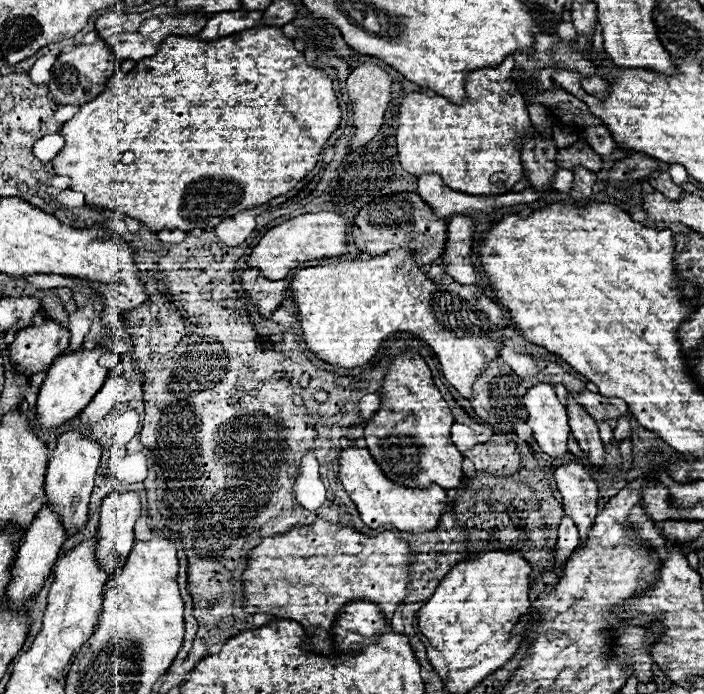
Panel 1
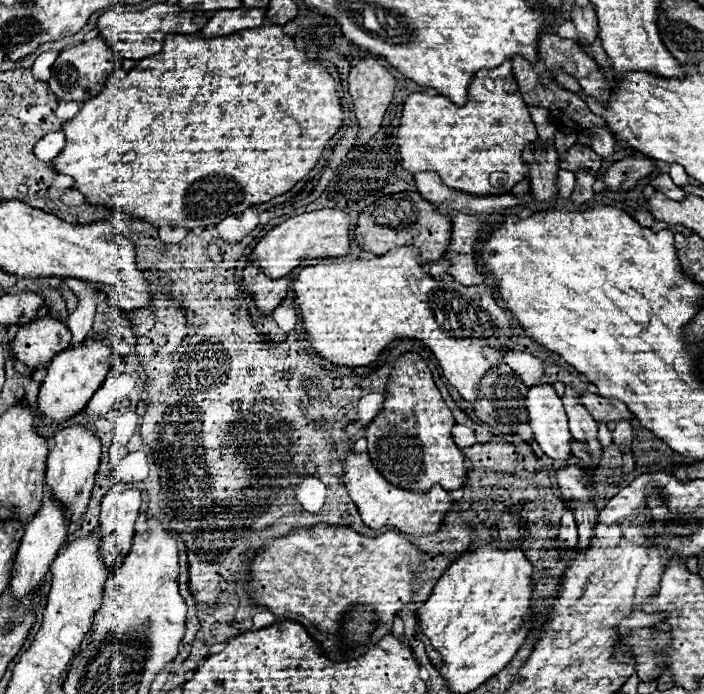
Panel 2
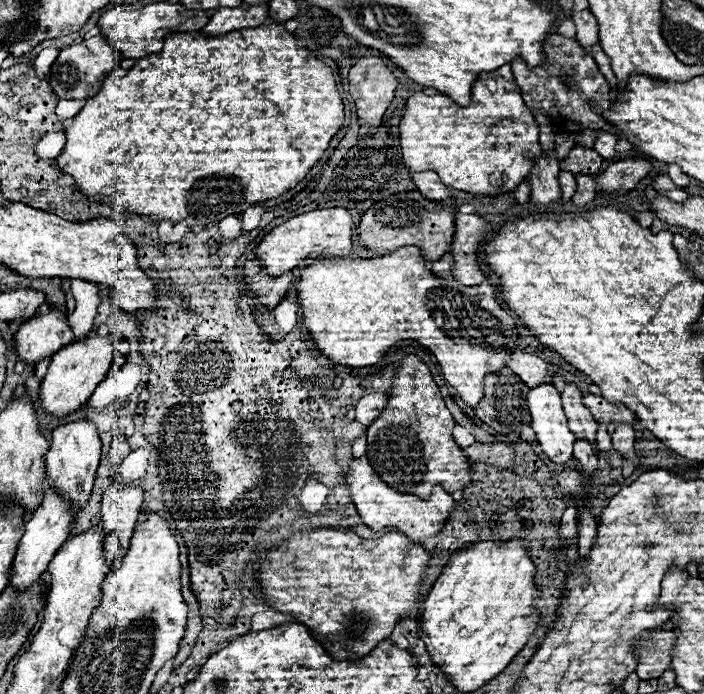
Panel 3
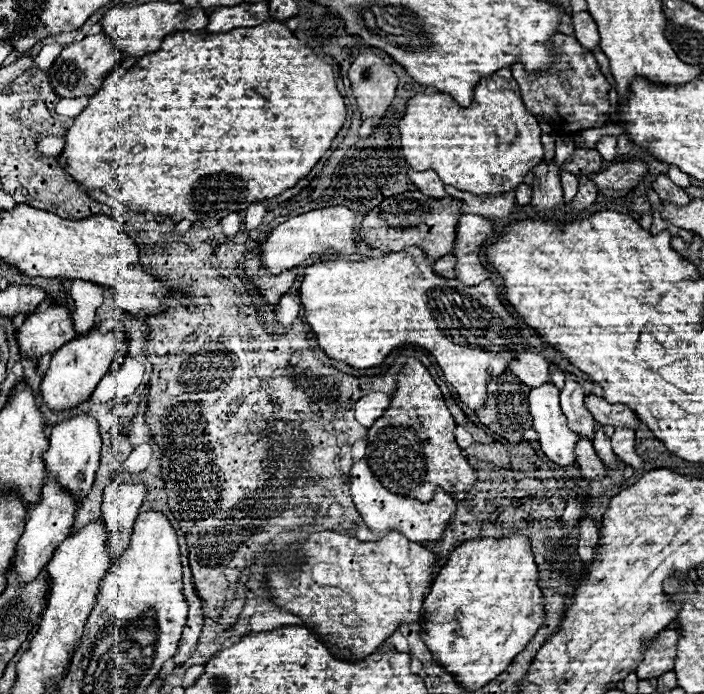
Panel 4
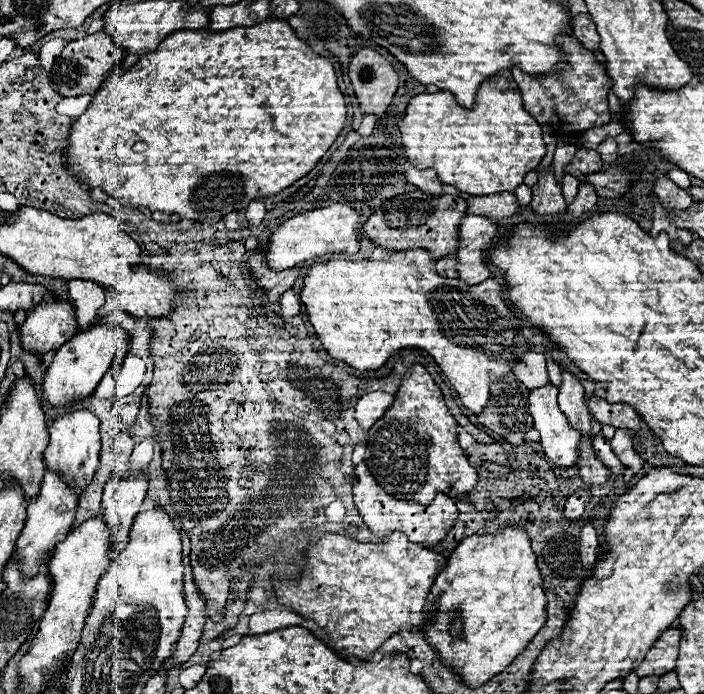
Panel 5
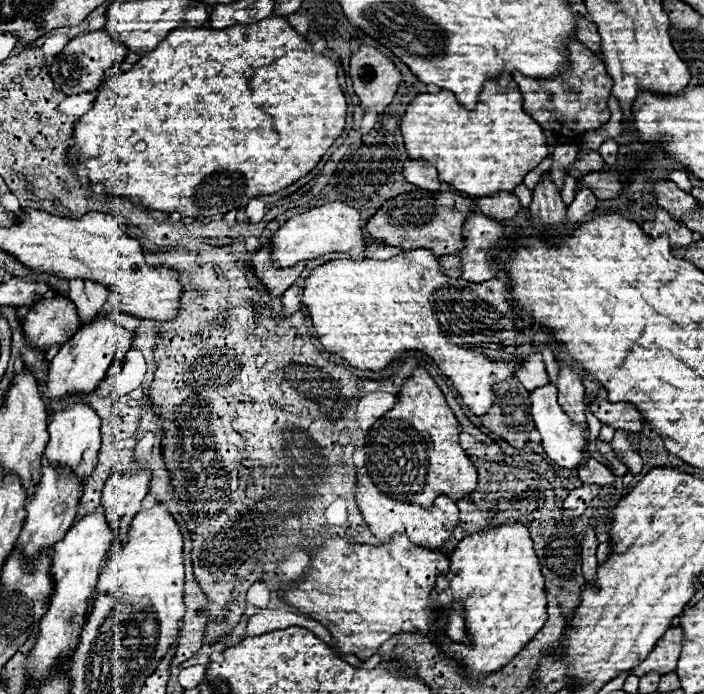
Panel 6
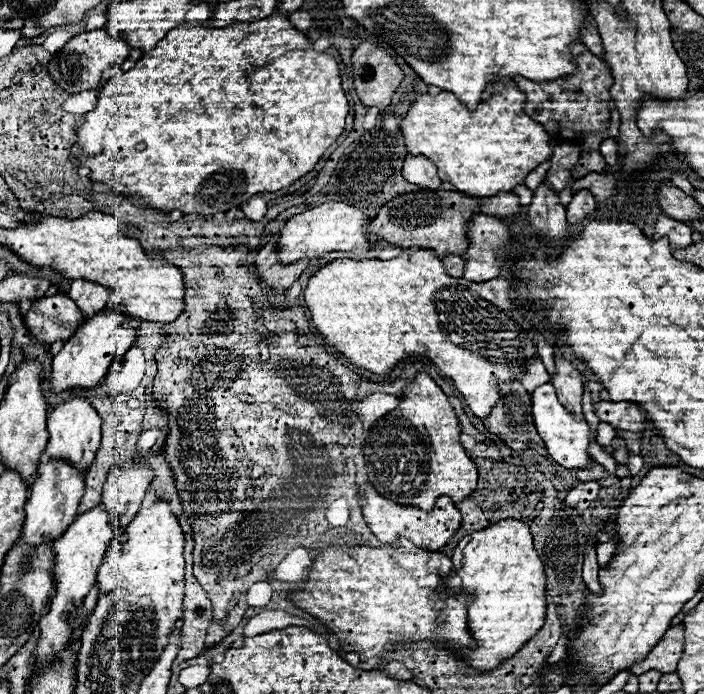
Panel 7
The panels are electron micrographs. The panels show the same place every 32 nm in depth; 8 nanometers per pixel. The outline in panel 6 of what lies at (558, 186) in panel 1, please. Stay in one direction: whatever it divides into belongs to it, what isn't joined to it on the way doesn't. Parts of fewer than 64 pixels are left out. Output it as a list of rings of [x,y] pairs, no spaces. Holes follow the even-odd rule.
[[[566,176],[564,186],[562,186],[562,198],[564,198],[564,202],[566,202],[566,204],[570,204],[570,202],[574,200],[574,196],[576,196],[576,184],[578,184],[578,180],[576,180],[576,178]]]

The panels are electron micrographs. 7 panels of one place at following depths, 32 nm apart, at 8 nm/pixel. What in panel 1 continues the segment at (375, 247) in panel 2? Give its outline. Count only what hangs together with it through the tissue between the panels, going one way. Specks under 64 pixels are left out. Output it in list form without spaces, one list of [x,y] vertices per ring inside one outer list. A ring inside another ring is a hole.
[[[398,192],[374,198],[370,204],[362,206],[352,224],[352,238],[362,254],[376,256],[388,250],[406,248],[414,252],[414,262],[424,266],[440,258],[446,242],[446,222],[448,220],[436,218],[416,192]]]

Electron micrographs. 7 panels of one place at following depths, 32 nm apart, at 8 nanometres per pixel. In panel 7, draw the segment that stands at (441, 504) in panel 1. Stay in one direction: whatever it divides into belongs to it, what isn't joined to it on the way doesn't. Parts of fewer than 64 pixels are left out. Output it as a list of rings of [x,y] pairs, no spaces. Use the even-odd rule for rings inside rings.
[[[366,482],[364,492],[358,494],[358,500],[360,500],[360,508],[362,508],[362,514],[364,514],[366,524],[370,526],[372,534],[380,542],[384,542],[384,544],[394,544],[394,540],[398,536],[406,536],[412,544],[416,544],[416,546],[420,546],[424,550],[436,552],[460,528],[460,512],[458,512],[456,504],[448,496],[440,496],[436,500],[434,508],[430,512],[426,512],[426,510],[422,510],[418,506],[404,506],[404,504],[396,504],[392,500],[386,500],[384,496],[380,496],[376,492],[376,488],[370,482]]]

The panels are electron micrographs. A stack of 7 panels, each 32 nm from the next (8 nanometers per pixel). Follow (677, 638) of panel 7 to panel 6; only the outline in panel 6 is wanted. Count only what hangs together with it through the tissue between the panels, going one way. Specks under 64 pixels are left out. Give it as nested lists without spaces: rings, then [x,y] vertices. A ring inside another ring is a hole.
[[[682,628],[666,630],[664,636],[650,650],[648,658],[634,670],[634,674],[644,676],[650,672],[658,672],[658,674],[674,672],[676,662],[680,658],[680,642],[682,642]]]

